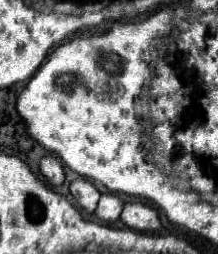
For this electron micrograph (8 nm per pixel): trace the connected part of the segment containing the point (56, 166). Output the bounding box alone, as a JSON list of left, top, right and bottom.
[40,156,64,186]

